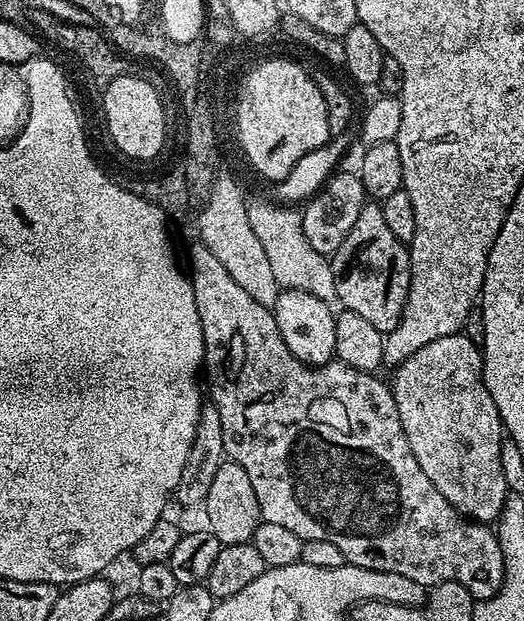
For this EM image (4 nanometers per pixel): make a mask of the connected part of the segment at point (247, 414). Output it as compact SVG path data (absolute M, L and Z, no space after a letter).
M196 243L194 249L190 252L190 268L188 264L188 275L190 278L190 285L192 286L192 294L196 302L196 310L200 314L200 326L204 334L204 350L206 351L206 358L204 361L204 380L208 385L208 396L215 407L218 408L220 414L220 423L223 426L223 450L225 455L231 461L238 463L244 468L245 473L248 474L249 481L252 482L252 487L256 492L256 499L259 502L259 514L263 521L268 523L276 523L277 525L285 526L287 530L292 530L296 533L300 540L311 540L312 538L324 538L324 542L333 542L340 550L340 554L344 554L347 564L355 564L361 568L368 570L384 570L392 574L401 574L403 578L412 578L412 582L421 584L423 586L433 586L440 582L460 582L460 586L464 586L464 590L468 590L468 594L472 594L475 601L487 600L492 598L500 590L500 586L504 582L504 554L500 554L500 542L493 527L477 523L473 520L467 520L465 516L454 509L448 502L448 498L444 498L444 494L440 494L440 490L436 490L436 486L432 486L432 481L428 479L428 474L424 474L424 470L420 470L420 462L416 462L416 454L412 454L412 446L408 446L408 438L404 434L404 426L400 426L400 410L396 410L396 402L394 401L394 394L389 383L386 384L382 380L377 380L379 377L372 372L361 372L347 364L340 364L331 362L321 366L311 366L300 362L288 350L288 346L284 346L284 338L280 338L280 330L276 326L276 318L273 311L265 308L260 302L256 302L256 298L252 298L252 294L248 294L248 290L244 290L244 286L236 286L236 282L232 278L232 274L228 274L228 270L224 270L224 266L217 261L216 256L206 248L205 243Z

